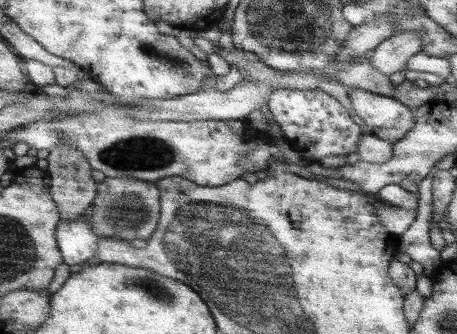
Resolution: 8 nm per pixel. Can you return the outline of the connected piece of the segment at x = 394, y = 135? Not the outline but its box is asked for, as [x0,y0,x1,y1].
[348,90,414,144]

